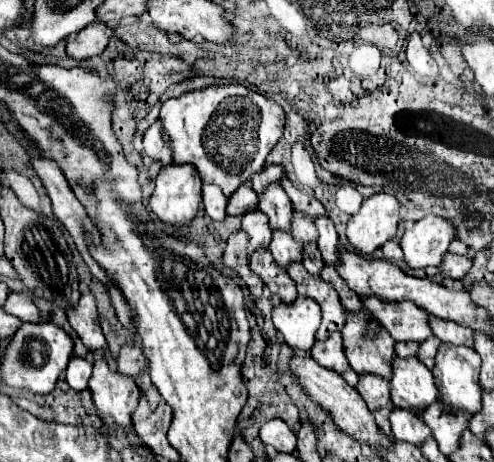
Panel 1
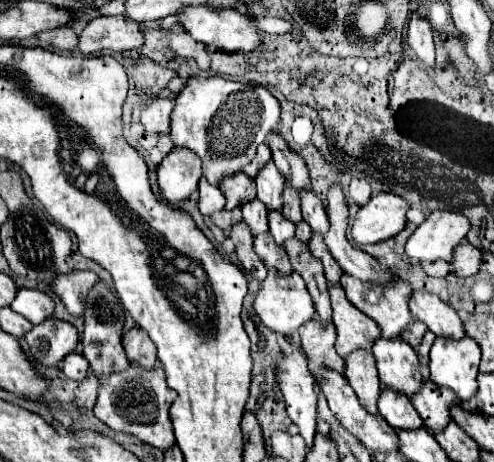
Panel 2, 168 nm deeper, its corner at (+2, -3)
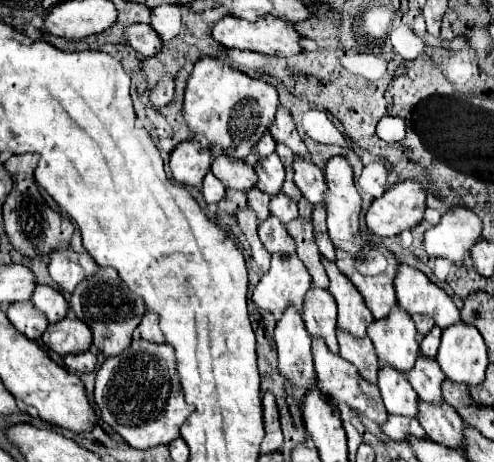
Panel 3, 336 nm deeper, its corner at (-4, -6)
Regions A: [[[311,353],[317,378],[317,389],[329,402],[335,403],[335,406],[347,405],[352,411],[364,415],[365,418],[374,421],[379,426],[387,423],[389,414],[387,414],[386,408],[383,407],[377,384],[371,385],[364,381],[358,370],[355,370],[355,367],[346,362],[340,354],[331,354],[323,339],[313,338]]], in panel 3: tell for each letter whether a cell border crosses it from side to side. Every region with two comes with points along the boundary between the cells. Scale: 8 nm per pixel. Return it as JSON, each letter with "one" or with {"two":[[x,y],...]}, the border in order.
{"A":"one"}

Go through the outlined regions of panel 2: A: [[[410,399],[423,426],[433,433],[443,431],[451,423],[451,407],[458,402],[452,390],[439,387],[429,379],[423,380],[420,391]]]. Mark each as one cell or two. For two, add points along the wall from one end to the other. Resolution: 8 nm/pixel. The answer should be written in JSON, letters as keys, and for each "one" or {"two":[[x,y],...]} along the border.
{"A":"one"}

